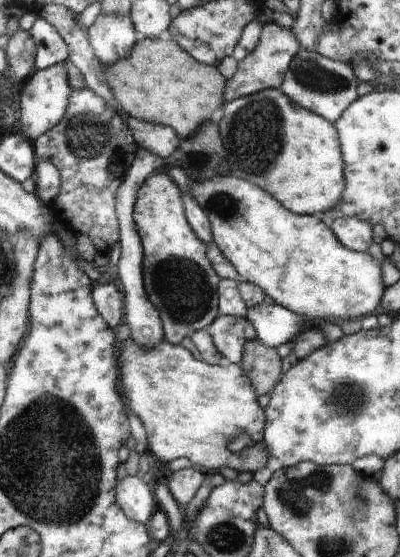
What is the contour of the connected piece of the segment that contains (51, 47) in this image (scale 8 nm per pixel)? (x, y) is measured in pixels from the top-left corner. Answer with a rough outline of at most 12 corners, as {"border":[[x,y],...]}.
{"border":[[48,21],[29,33],[36,47],[34,71],[69,60],[66,43]]}

